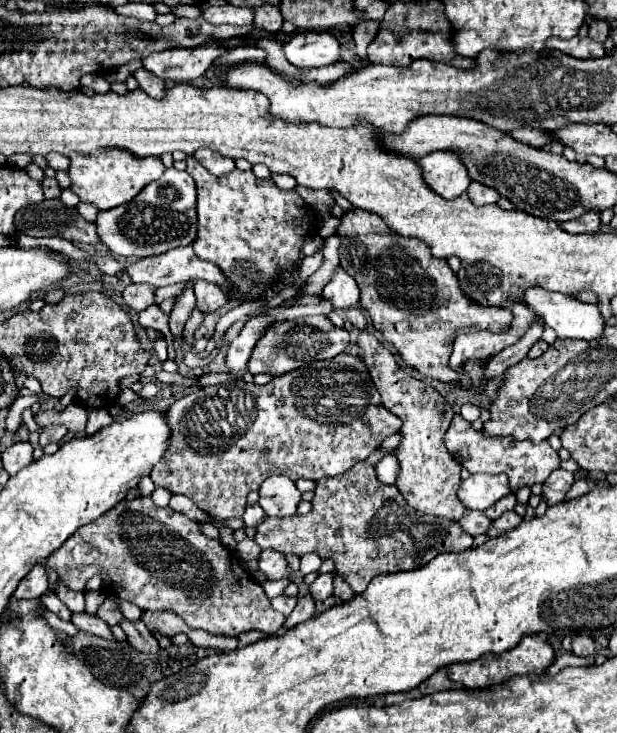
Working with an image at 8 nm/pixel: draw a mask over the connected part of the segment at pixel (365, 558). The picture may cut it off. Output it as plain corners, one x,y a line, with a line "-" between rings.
381,446
379,450
373,450
373,454
353,466
353,470
347,470
345,474
339,474
337,478
321,478
315,482
315,498
313,498
313,508
309,514
299,516
295,514
293,518
265,518
257,526
257,544
261,548
271,548
283,554
309,554
315,552
321,558
333,558
335,560
335,570
343,580
355,590
355,594
361,594
369,580
377,574
389,574
389,572
401,572
401,570
415,570
425,566
433,556
441,552
463,552
473,546
473,538
463,532
463,528
455,522
447,522
445,518
437,516
427,516
421,514
413,508
407,506
403,496
399,494
397,486
387,486
377,480
375,476
375,464
387,456

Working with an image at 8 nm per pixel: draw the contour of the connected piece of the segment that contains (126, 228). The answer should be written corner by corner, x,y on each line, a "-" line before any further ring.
167,168
163,176
145,186
145,190
141,190
133,202
113,210
101,210
95,220
97,234
111,252
127,258
157,256
171,248
187,246
197,238
197,208
193,202
187,204
187,200
197,200
195,180
187,172

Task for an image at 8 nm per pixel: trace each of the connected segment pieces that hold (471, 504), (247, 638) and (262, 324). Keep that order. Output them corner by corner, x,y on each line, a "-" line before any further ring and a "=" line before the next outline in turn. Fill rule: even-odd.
471,474
459,486
459,500
471,510
487,510
487,506
493,506
509,492
509,478
505,474
=
252,630
246,633
242,633
238,636
238,640
239,642
241,642
241,648
249,645
249,644
253,644
263,638
267,638
268,635
263,633
263,632
259,632
257,630
=
251,318
243,330
239,332
239,336
235,336
235,340
231,340
231,344
227,346
227,354
225,354
225,366
231,372
243,372
247,368
247,360
251,356
251,350
255,346
255,342
259,340
261,332
275,322
273,318

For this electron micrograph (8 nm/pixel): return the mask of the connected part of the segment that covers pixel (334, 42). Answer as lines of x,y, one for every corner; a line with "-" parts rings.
303,30
285,42
285,56
299,54
299,62
295,66
319,68
319,66
329,66
333,62
339,62
339,52
343,48
345,46
337,40
337,36
327,30
323,32

